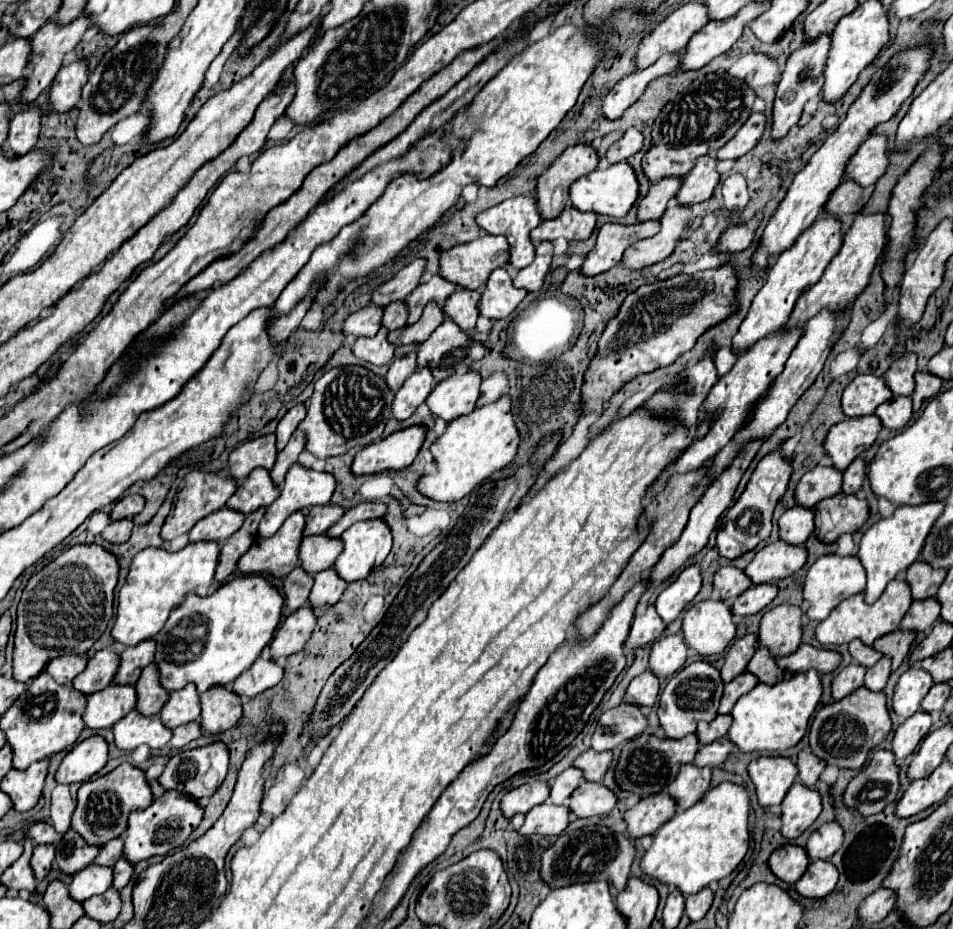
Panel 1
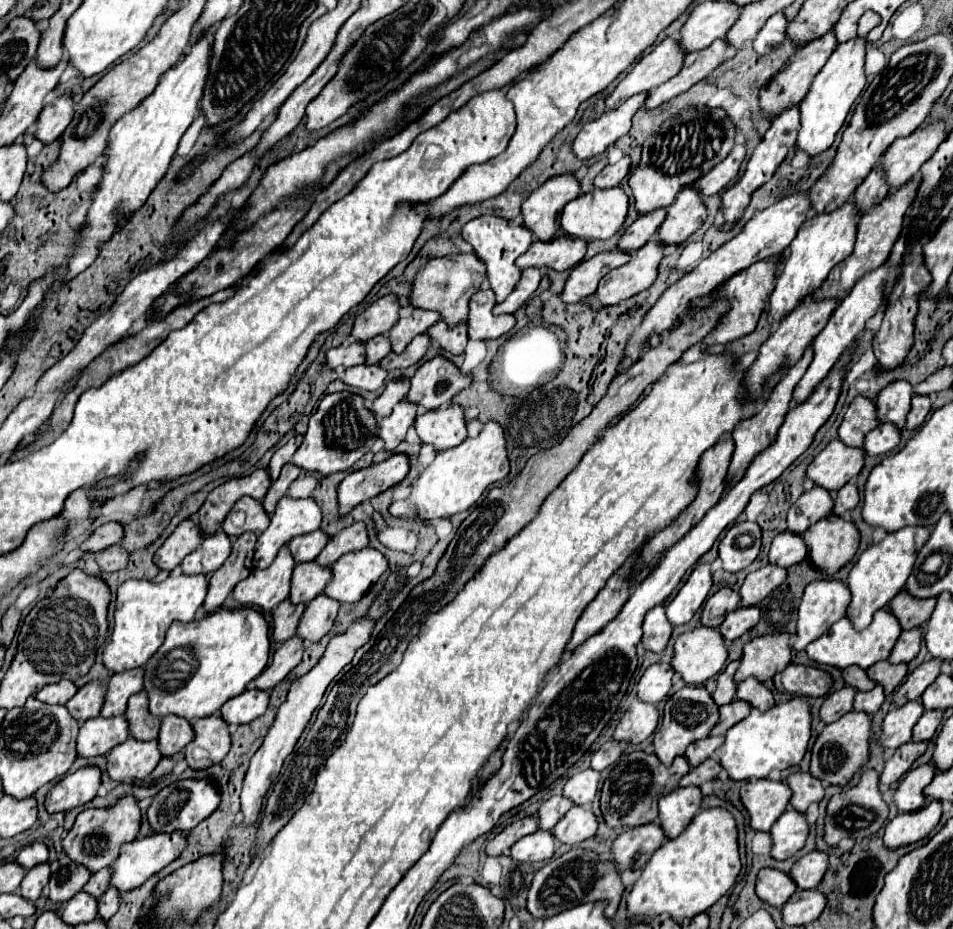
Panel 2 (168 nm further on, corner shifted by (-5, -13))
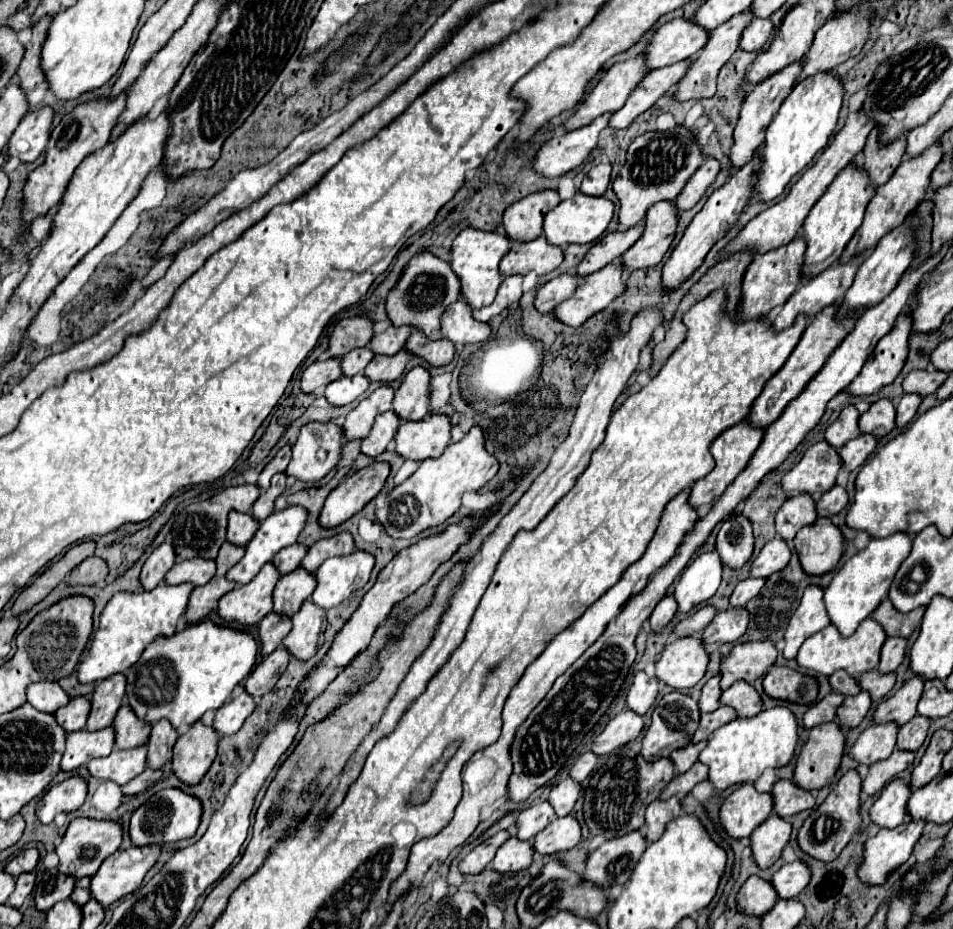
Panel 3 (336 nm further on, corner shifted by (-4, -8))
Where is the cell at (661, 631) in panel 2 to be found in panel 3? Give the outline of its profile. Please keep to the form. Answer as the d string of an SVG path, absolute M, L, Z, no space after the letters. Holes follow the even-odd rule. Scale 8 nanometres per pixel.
M665 595L665 597L657 603L657 607L653 609L653 613L651 613L651 617L649 617L651 629L653 629L655 633L661 633L661 631L669 625L669 621L675 617L675 613L677 613L677 603L675 603L673 595Z

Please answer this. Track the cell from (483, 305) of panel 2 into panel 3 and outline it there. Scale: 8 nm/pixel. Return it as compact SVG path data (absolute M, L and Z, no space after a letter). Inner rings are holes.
M459 297L459 301L445 309L441 317L441 333L455 345L483 343L491 337L491 325L475 321L471 305Z

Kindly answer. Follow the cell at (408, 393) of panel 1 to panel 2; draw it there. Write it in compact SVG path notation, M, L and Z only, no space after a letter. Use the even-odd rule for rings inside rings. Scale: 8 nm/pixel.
M402 400L392 410L390 416L378 420L378 424L380 424L378 438L384 442L384 450L394 450L406 438L406 432L416 418L416 410L418 410L418 406L408 406L408 402Z

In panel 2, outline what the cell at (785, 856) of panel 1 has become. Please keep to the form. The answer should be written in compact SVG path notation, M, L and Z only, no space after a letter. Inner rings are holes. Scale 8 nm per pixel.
M764 868L758 872L756 878L756 896L764 900L770 906L784 906L788 898L796 892L794 882L788 878L788 874L782 874L774 868Z

